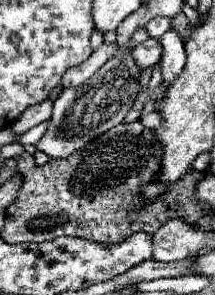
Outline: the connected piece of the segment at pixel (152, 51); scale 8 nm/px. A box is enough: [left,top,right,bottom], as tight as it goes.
[133,39,163,71]

